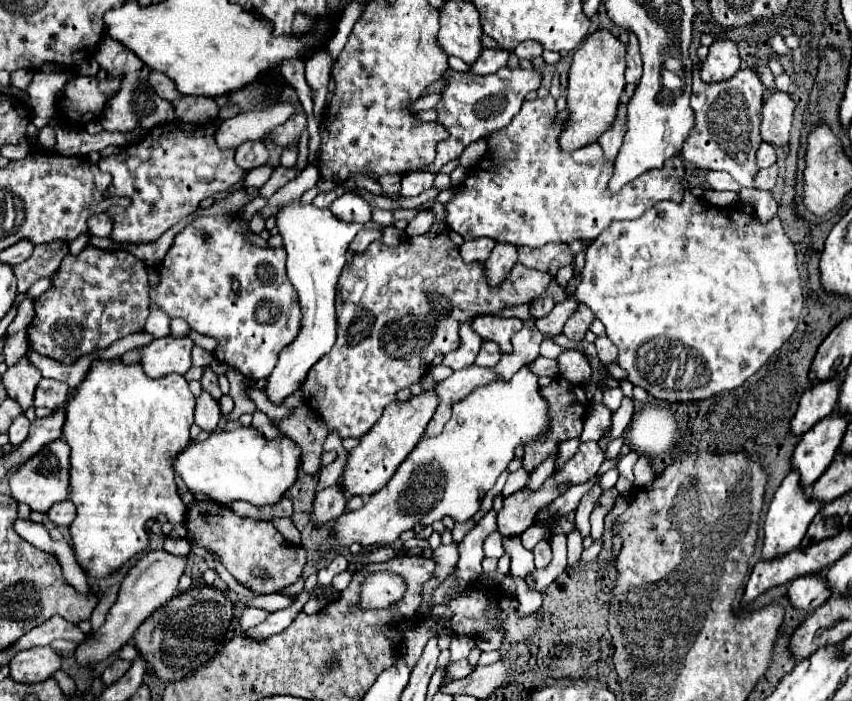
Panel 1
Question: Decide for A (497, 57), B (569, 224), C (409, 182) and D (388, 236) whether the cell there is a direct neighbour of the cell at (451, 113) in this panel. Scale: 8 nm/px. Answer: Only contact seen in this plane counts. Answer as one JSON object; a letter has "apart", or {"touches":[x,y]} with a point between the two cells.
{"A":{"touches":[487,73]},"B":{"touches":[509,121]},"C":{"touches":[427,171]},"D":"apart"}

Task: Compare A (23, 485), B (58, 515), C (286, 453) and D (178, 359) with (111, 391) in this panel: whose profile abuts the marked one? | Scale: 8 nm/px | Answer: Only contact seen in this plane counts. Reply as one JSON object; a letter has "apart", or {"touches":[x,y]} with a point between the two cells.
{"A":{"touches":[70,464]},"B":{"touches":[75,508]},"C":{"touches":[174,456]},"D":{"touches":[160,376]}}

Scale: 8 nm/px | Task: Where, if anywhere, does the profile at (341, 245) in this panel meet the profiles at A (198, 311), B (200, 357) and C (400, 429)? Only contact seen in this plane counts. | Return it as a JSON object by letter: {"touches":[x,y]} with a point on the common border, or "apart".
{"A":{"touches":[299,306]},"B":"apart","C":"apart"}

